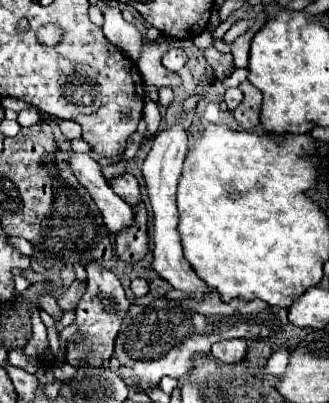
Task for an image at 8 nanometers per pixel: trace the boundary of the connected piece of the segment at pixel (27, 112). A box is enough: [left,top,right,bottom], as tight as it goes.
[17,109,39,127]

